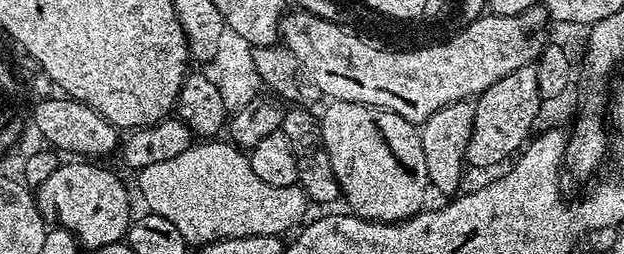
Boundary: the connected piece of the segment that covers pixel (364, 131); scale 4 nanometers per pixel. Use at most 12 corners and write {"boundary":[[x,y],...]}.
{"boundary":[[327,104],[320,141],[347,210],[397,223],[425,206],[417,124]]}

